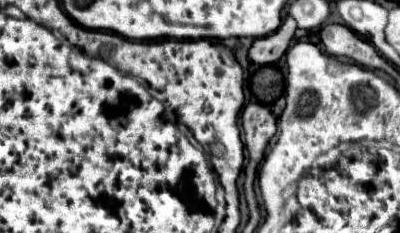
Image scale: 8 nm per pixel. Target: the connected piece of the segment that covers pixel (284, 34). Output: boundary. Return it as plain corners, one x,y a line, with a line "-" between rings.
287,16
277,32
265,38
257,38
253,42
253,46
249,48
249,58
255,64
263,64
263,66
277,62
287,52
295,30
297,30
297,22
291,16

